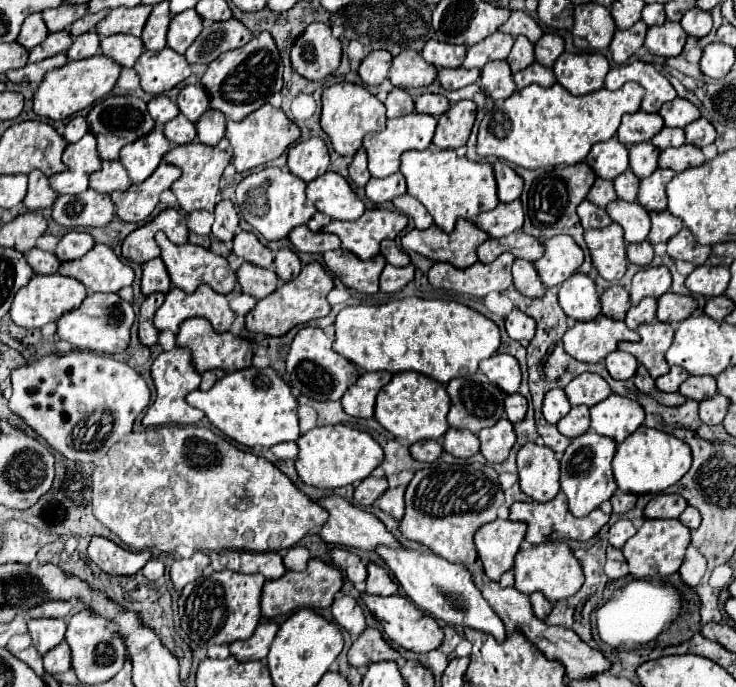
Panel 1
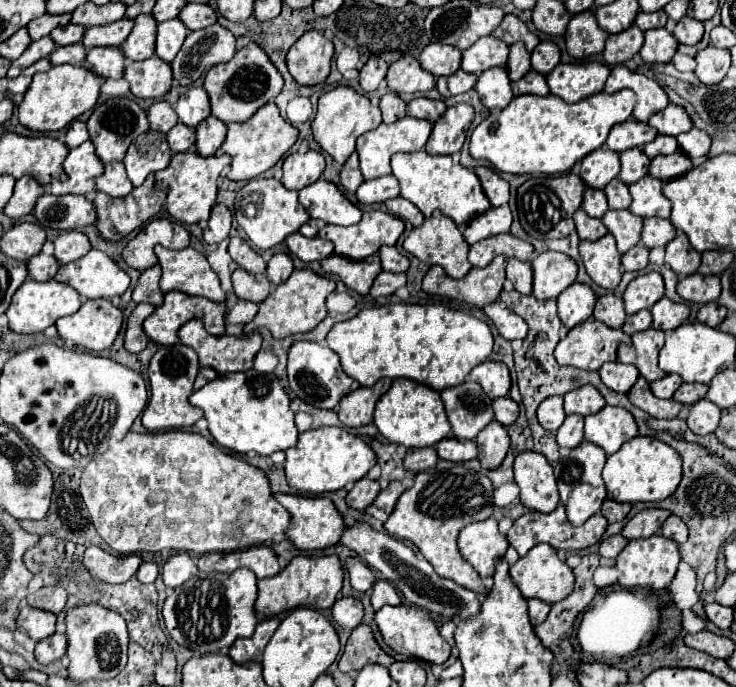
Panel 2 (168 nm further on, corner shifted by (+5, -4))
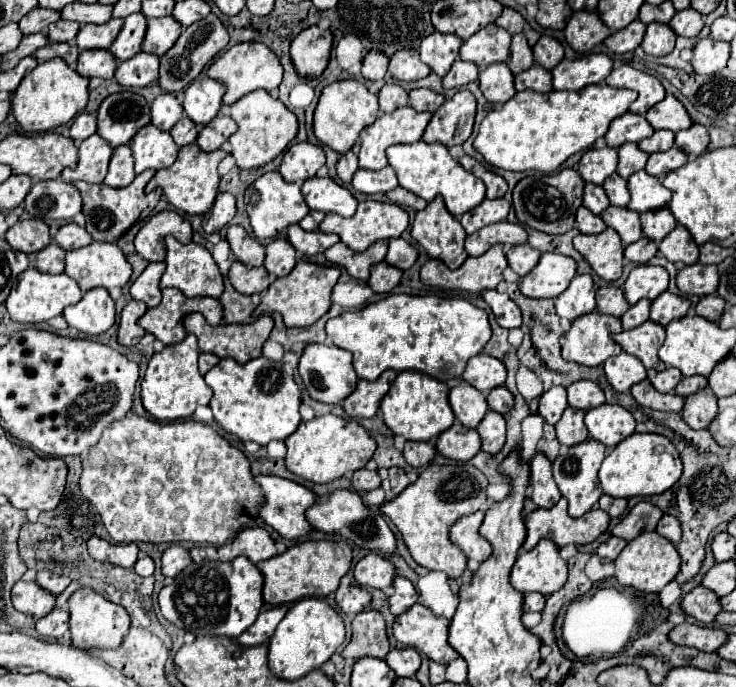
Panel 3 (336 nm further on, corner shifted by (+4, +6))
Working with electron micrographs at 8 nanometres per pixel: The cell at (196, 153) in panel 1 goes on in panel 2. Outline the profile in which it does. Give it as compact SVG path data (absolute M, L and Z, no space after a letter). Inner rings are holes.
M185 151L185 153L175 153L171 157L171 163L155 173L157 179L157 187L169 187L167 193L167 211L173 219L177 219L179 223L199 223L199 221L207 221L211 207L217 199L217 179L219 173L223 171L223 167L229 163L231 159L227 155L221 157L201 157L197 153Z

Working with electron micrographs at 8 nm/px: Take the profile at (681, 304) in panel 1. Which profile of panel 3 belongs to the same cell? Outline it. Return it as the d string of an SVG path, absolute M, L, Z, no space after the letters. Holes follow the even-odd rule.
M664 291L658 299L652 301L652 309L650 309L650 319L662 327L666 327L670 321L684 317L690 309L690 301L686 297L680 295L672 295L668 291Z

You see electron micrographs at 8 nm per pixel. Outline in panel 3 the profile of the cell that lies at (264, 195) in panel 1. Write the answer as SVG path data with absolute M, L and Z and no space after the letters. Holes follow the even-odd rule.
M278 171L266 173L258 181L254 181L244 193L244 203L246 203L246 213L250 217L254 235L258 239L276 237L282 229L294 223L300 223L300 219L306 217L306 213L310 211L300 193L300 183L286 183Z

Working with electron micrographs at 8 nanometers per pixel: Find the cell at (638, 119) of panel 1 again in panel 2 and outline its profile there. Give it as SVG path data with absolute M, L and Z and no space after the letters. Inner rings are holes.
M627 119L625 123L619 123L611 129L607 137L607 147L611 151L627 151L633 147L643 147L645 143L653 141L657 137L657 129L653 129L649 123Z

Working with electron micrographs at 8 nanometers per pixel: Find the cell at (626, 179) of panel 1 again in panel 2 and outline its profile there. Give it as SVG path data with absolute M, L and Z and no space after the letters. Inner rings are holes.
M619 177L613 179L613 181L605 187L605 195L607 195L607 199L609 199L609 207L611 207L611 209L629 209L629 203L631 203L629 185L623 183Z

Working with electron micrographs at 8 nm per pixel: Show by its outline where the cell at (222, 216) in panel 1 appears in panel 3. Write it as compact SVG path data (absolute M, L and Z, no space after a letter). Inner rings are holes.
M218 193L214 207L210 209L206 221L204 221L204 231L206 233L216 233L220 231L224 225L228 225L232 221L236 213L236 201L234 195L230 193Z

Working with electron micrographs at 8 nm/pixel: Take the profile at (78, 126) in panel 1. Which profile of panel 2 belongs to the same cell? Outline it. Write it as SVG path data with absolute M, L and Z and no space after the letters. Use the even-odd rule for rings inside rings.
M73 121L71 125L69 125L69 129L67 129L67 147L69 149L73 149L73 147L77 147L77 145L81 145L83 141L87 141L89 139L89 133L87 133L87 127L85 127L85 123L83 121Z

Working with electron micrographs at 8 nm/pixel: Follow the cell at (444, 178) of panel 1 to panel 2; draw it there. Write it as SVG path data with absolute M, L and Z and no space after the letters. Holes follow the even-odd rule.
M425 151L395 153L391 157L391 167L393 175L401 185L401 197L409 199L411 203L417 203L419 211L425 217L431 217L433 211L441 211L457 225L467 225L471 219L491 207L477 175L471 169L465 169L461 163L453 163L447 155L429 155Z

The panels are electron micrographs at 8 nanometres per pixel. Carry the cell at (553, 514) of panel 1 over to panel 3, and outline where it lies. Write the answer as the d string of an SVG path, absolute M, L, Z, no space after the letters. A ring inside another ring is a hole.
M562 497L552 509L536 509L534 513L530 513L526 517L526 531L528 531L528 535L526 535L526 541L524 541L522 549L528 551L528 549L536 547L536 543L540 539L550 539L558 547L564 547L568 543L572 543L572 545L586 545L586 543L596 541L608 529L608 523L610 523L610 515L606 511L598 509L598 507L590 509L586 515L582 515L578 519L572 519L568 515L568 511L566 511L566 499Z

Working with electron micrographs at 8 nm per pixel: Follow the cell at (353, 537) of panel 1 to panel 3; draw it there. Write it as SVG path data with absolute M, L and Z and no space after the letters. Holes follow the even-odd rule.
M258 475L256 483L264 491L264 505L258 509L264 523L286 539L298 539L312 531L304 521L304 511L316 501L312 491L294 481L272 475Z

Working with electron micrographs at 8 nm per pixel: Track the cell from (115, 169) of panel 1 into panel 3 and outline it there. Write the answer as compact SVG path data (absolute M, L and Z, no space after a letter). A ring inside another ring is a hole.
M128 145L116 147L110 159L110 169L104 183L108 187L126 187L134 181L134 177L136 177L136 171L134 171L134 159L132 159L130 147Z

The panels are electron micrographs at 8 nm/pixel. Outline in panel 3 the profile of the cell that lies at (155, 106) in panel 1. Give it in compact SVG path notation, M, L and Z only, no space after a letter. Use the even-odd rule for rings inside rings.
M162 93L152 103L152 123L164 131L170 131L172 125L176 125L176 121L182 119L182 115L184 109L176 99L176 95Z

